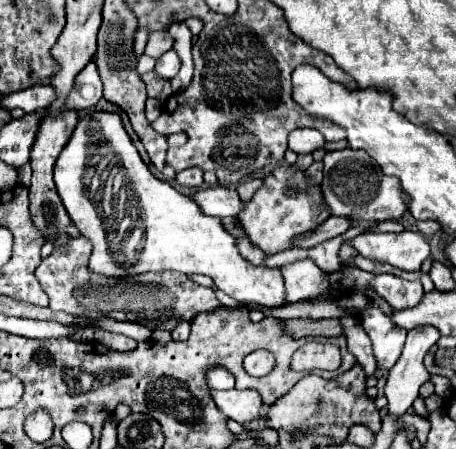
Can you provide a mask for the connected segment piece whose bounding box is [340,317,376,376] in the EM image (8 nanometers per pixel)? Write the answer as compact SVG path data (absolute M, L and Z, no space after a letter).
M352 317L340 318L346 340L348 340L348 350L350 354L356 356L358 362L362 362L364 370L368 376L374 374L376 370L376 358L374 358L372 344L369 336L358 320Z

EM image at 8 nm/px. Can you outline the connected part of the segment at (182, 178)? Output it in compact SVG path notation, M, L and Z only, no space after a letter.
M188 168L188 170L182 170L176 174L176 182L182 184L182 186L188 186L188 188L198 188L202 186L202 170L200 168Z

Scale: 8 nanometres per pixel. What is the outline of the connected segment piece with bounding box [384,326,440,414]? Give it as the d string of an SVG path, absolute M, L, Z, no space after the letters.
M420 326L408 332L400 360L388 372L384 394L388 398L390 414L404 414L418 398L418 388L430 378L424 368L424 356L438 342L440 332L434 326Z

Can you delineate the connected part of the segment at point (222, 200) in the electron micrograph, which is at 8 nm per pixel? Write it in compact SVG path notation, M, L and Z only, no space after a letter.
M210 186L206 190L198 190L194 194L194 200L200 204L202 212L218 218L226 218L226 216L236 218L246 206L246 202L238 196L236 188L228 188L228 186Z

